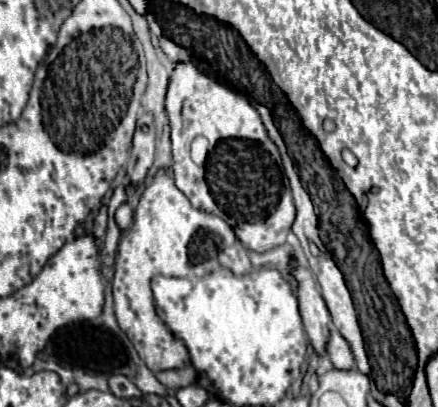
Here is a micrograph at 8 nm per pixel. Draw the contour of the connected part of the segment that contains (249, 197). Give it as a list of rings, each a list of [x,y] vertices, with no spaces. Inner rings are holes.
[[[177,62],[167,86],[165,112],[171,126],[171,148],[173,148],[171,170],[175,186],[191,200],[195,208],[207,210],[223,218],[233,228],[235,236],[247,250],[267,252],[275,246],[281,246],[295,220],[295,204],[287,176],[283,172],[279,150],[267,136],[259,112],[253,108],[249,98],[215,82],[211,76],[203,74],[203,70],[199,70],[199,66],[195,66],[193,62]],[[197,136],[205,136],[209,140],[209,154],[203,166],[195,164],[189,156],[189,146]]]

